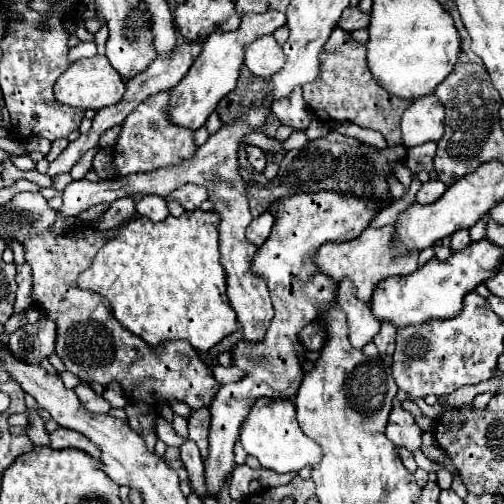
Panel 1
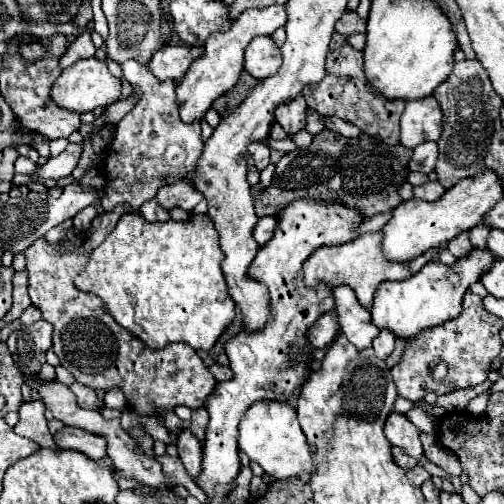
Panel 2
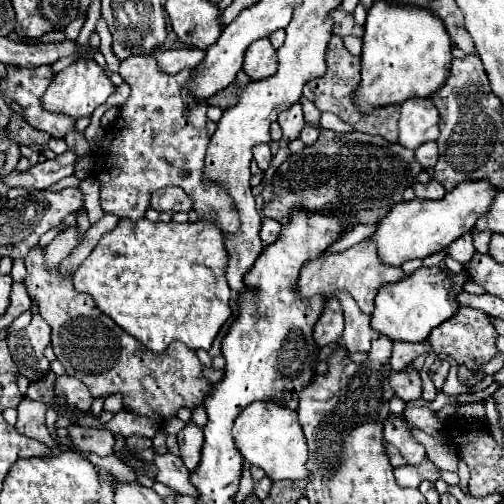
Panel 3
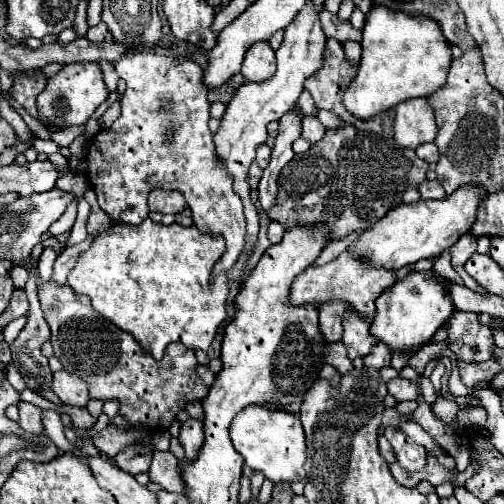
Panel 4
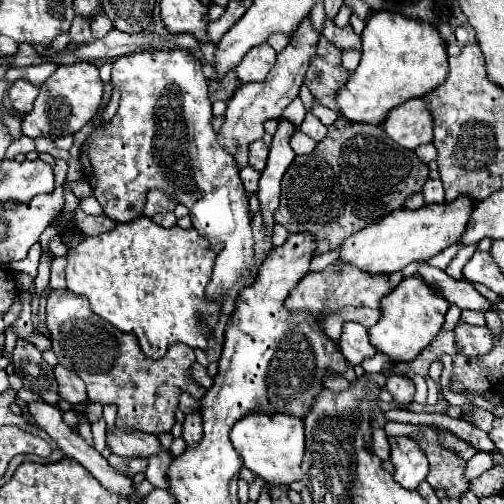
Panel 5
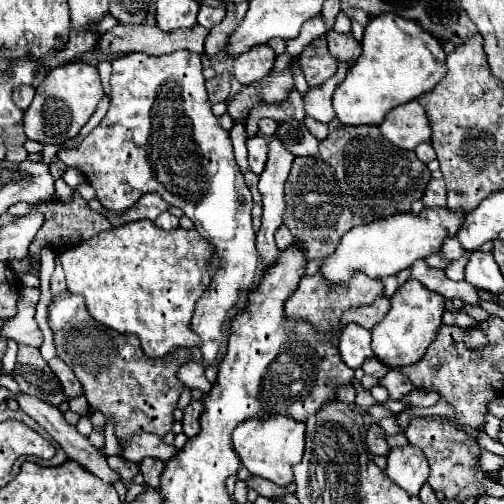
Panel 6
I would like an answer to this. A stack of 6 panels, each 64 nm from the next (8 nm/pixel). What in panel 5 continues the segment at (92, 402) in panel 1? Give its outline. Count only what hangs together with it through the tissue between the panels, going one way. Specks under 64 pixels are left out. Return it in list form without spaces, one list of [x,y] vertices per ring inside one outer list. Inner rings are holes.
[[[56,364],[54,376],[58,380],[58,390],[60,390],[62,400],[68,400],[70,404],[86,402],[86,386],[74,372],[66,370],[62,364]]]

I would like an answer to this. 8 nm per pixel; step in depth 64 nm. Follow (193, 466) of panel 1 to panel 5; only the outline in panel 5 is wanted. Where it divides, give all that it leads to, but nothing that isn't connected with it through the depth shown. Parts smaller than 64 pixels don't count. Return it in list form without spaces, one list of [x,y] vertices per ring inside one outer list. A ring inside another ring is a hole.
[[[198,410],[186,414],[186,420],[184,420],[182,426],[184,426],[182,438],[186,440],[186,444],[200,442],[200,436],[202,436],[202,418],[200,418],[200,412]]]

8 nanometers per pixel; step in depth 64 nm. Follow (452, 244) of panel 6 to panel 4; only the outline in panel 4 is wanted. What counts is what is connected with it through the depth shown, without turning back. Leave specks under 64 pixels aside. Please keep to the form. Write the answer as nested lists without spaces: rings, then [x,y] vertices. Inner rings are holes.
[[[448,250],[444,251],[442,254],[440,254],[440,256],[437,257],[432,269],[435,273],[441,275],[441,277],[463,285],[461,277],[452,268],[451,255]]]

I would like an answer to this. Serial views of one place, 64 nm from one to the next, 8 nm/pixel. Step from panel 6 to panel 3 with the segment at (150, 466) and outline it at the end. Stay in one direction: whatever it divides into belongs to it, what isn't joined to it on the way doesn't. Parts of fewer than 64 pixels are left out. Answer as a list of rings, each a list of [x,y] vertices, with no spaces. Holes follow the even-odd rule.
[[[170,452],[166,454],[156,454],[154,456],[154,466],[156,466],[156,482],[166,484],[178,494],[188,494],[196,496],[196,488],[192,488],[188,480],[188,468],[184,466],[180,456],[174,456]]]

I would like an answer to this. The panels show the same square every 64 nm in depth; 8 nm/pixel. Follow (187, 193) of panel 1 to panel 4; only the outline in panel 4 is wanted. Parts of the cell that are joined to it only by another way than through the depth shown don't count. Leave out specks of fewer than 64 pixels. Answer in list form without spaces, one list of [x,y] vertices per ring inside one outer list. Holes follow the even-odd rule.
[[[152,190],[148,196],[148,208],[150,212],[160,212],[160,214],[178,214],[184,208],[184,198],[180,192],[172,190]]]

